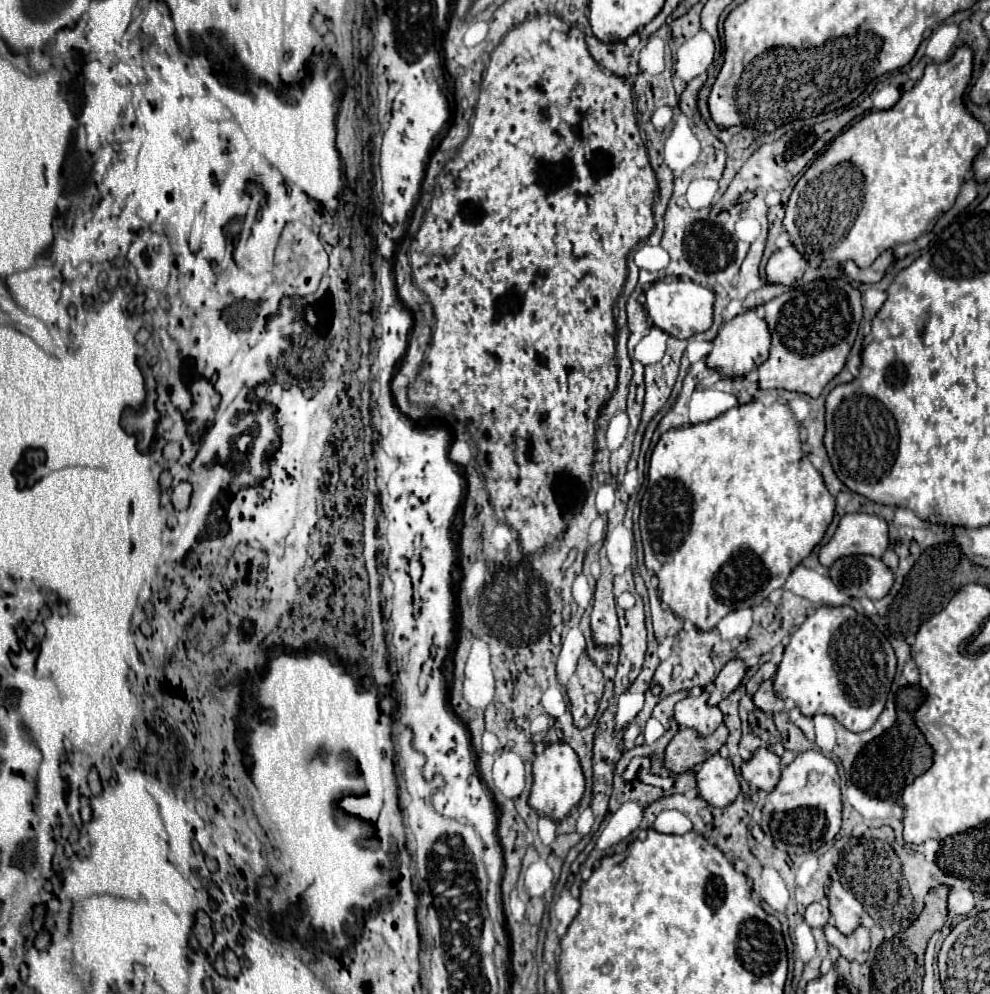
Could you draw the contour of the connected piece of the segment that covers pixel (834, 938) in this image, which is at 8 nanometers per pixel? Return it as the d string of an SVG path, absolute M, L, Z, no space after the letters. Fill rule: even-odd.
M830 924L824 926L824 932L826 932L828 944L838 948L842 958L856 960L860 964L866 962L866 956L868 956L868 950L870 950L870 934L864 926L858 926L854 930L854 934L850 934L850 936L844 936L840 930L836 930Z

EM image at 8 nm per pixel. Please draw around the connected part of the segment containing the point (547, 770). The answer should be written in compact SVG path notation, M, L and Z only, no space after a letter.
M566 742L548 744L546 750L534 758L532 772L534 772L534 786L532 786L532 794L530 794L528 804L538 814L544 814L544 816L554 818L554 820L562 820L582 800L586 782L584 782L580 758L570 748L570 744L566 744Z

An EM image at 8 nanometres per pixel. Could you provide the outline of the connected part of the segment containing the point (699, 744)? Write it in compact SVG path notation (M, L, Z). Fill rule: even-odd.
M720 724L714 734L700 736L692 728L680 728L666 748L666 768L672 772L686 772L702 764L708 756L716 754L728 738L726 724Z

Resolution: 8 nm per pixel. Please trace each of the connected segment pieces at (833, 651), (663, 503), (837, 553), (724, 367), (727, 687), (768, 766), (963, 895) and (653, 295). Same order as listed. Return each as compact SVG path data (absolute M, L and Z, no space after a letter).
M822 606L812 612L792 634L784 648L784 658L774 676L774 690L782 700L792 700L804 716L830 714L852 732L864 732L874 726L884 710L896 672L896 654L886 636L862 614L850 606Z
M760 400L734 406L710 422L686 424L680 428L672 428L660 436L658 444L654 446L652 458L650 458L648 488L642 498L640 532L642 532L642 542L644 542L644 564L658 576L660 580L658 588L662 592L662 602L666 602L676 616L694 622L702 630L712 630L728 612L762 604L770 592L784 586L792 568L800 564L812 552L812 548L822 540L834 516L834 498L832 494L828 494L822 474L812 466L808 454L802 450L802 444L804 442L800 438L800 422L796 420L790 406L780 404L780 402L764 406Z
M846 514L832 540L820 550L820 564L832 566L838 558L870 554L882 558L890 544L888 522L874 514Z
M750 308L744 314L738 314L736 318L728 320L722 326L718 336L712 340L714 348L708 354L706 362L708 362L708 366L720 370L726 376L742 376L742 374L750 372L752 368L760 366L768 358L770 340L772 340L772 334L770 334L768 322L764 320L764 316L756 308Z
M734 658L734 660L726 662L726 666L722 668L722 672L720 672L718 678L714 680L714 690L712 690L712 694L710 694L708 704L718 704L718 702L724 700L730 692L734 692L734 690L740 686L744 674L746 674L746 664L744 664L744 660Z
M770 750L754 752L754 756L742 766L742 776L752 786L764 792L772 792L776 788L776 784L780 782L780 774L782 774L780 756L776 756Z
M968 888L962 890L952 890L950 898L948 898L948 908L950 908L950 916L962 916L974 910L974 896Z
M654 282L646 290L646 310L654 326L664 330L674 338L692 338L698 332L706 332L712 326L712 306L714 292L696 282Z

